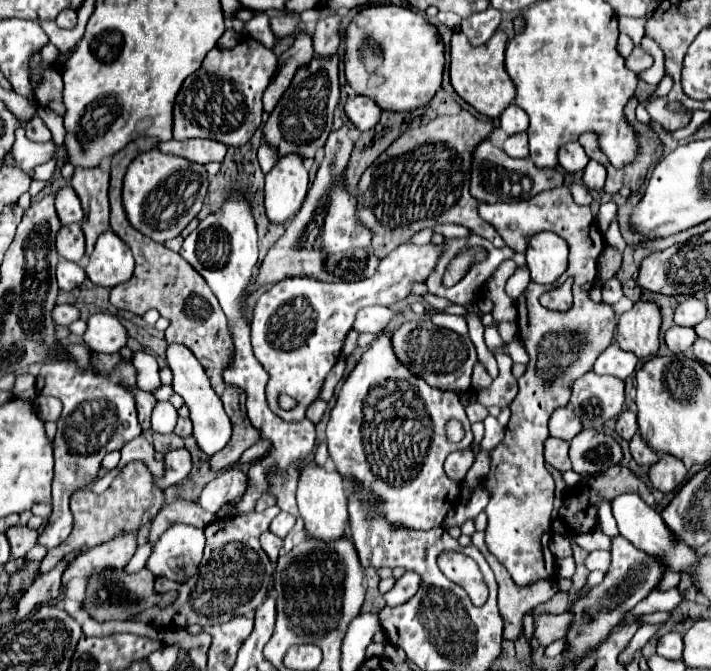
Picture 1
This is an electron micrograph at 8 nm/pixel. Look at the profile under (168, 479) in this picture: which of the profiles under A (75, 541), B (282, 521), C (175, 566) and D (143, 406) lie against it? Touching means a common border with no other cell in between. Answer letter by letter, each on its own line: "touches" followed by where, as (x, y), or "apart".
A: touches (155, 485)
B: apart
C: apart
D: apart

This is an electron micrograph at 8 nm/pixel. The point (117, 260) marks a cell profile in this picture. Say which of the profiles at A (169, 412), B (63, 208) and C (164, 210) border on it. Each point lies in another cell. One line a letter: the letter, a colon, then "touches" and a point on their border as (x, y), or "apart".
A: apart
B: apart
C: apart

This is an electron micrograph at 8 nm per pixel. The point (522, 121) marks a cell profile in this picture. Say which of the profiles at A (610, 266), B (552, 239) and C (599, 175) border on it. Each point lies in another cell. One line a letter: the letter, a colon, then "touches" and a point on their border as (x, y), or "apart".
A: apart
B: apart
C: apart

